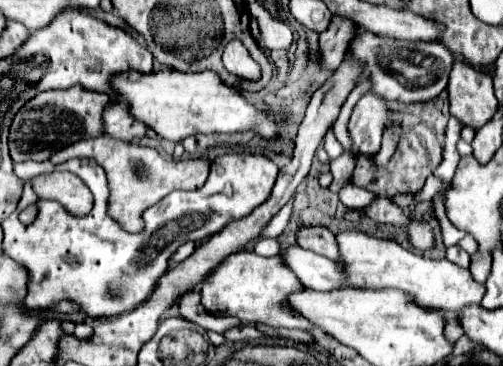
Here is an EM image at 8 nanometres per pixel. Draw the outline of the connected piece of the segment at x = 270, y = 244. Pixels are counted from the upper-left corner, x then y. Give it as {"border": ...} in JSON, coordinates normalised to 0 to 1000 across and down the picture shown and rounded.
{"border":[[[551,650],[525,653],[507,669],[507,691],[525,702],[551,697],[561,680],[559,664]]]}

